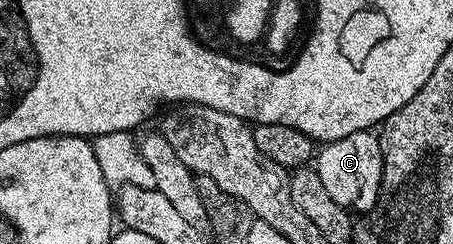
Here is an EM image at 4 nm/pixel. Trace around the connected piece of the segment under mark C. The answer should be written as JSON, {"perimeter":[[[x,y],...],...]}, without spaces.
{"perimeter":[[[355,130],[353,136],[331,140],[318,151],[313,168],[317,176],[321,176],[321,184],[325,184],[329,196],[333,196],[337,204],[341,204],[349,212],[371,210],[379,201],[383,175],[383,157],[378,133],[371,130]]]}

